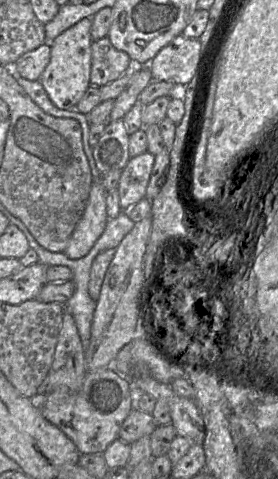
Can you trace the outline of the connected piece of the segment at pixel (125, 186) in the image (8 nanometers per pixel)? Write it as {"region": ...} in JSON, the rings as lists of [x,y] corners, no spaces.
{"region":[[[148,151],[130,158],[121,172],[118,193],[122,211],[145,197],[155,156]]]}

